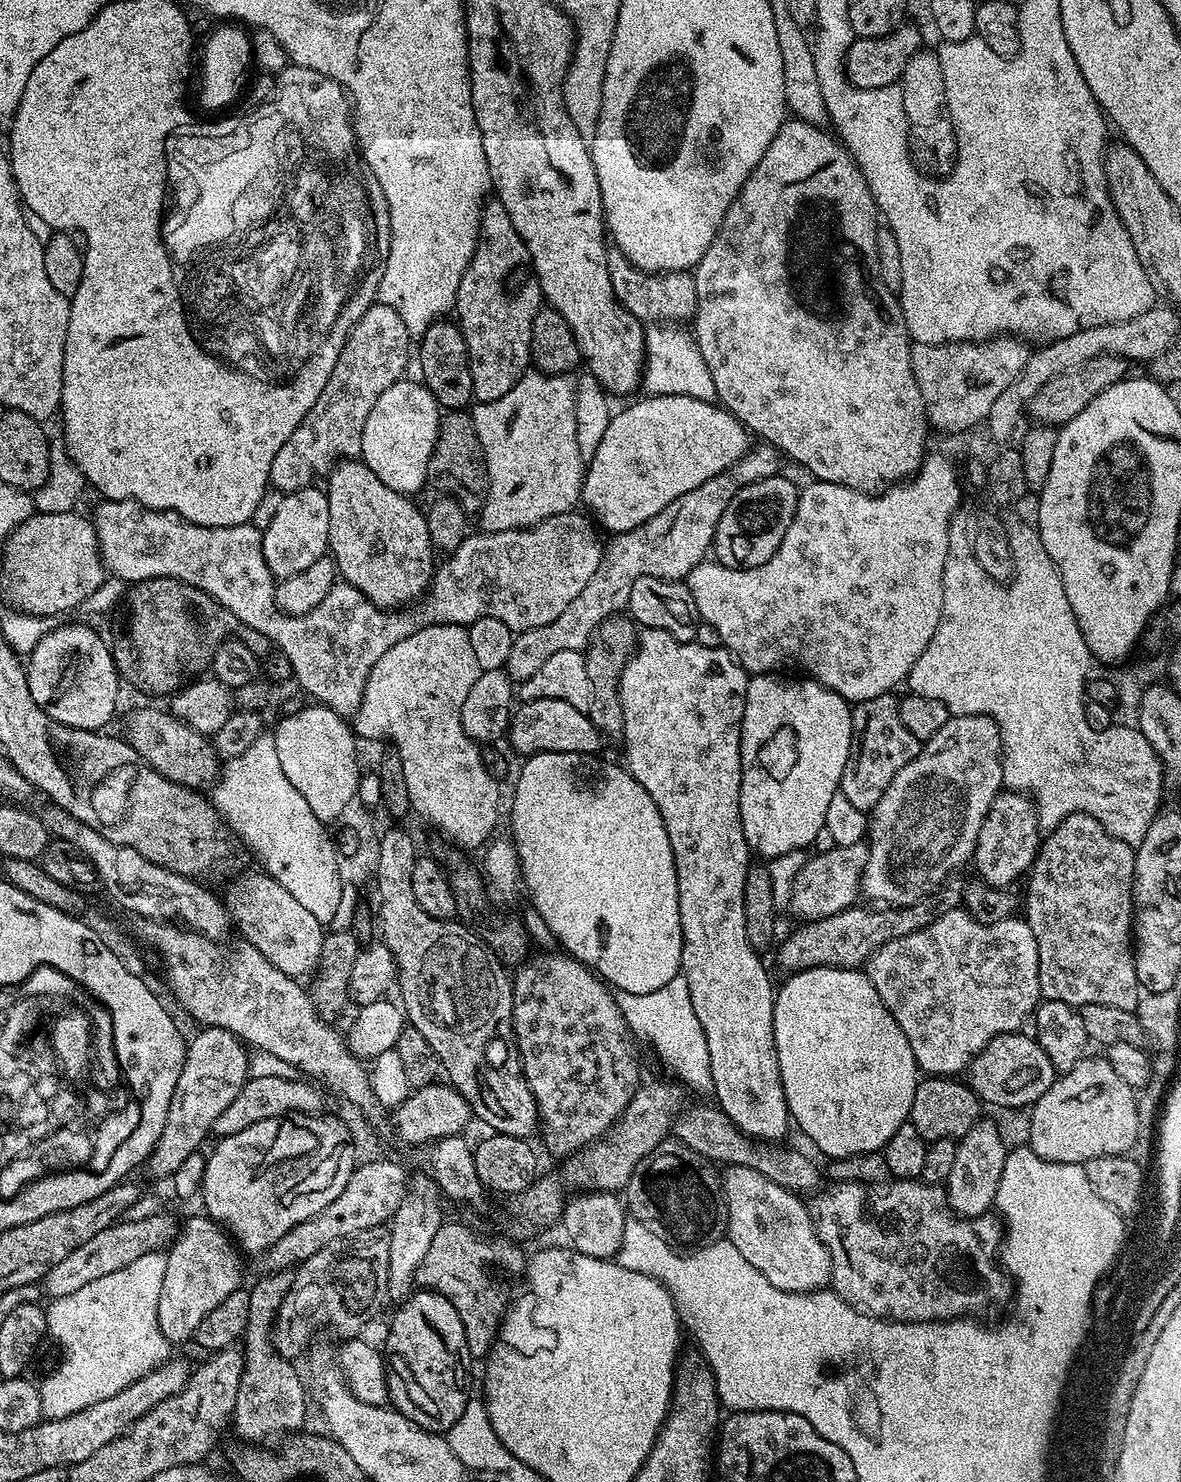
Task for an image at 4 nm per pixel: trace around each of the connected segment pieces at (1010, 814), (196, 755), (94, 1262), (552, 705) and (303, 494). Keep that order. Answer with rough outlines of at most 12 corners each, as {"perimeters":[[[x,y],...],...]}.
{"perimeters":[[[1001,791],[978,830],[975,875],[1015,885],[1042,829],[1031,796]],[[140,708],[126,739],[158,774],[187,788],[215,781],[209,737],[171,711]],[[165,1212],[120,1220],[49,1270],[49,1297],[74,1294],[169,1247]],[[558,698],[511,713],[513,753],[599,753],[605,737]],[[320,486],[282,498],[260,541],[273,577],[329,551]]]}

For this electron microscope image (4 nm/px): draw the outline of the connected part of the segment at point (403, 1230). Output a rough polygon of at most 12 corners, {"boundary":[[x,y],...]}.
{"boundary":[[413,1175],[387,1225],[389,1301],[413,1291],[446,1216],[431,1175]]}

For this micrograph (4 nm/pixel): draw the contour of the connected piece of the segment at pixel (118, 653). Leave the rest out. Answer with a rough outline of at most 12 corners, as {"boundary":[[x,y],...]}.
{"boundary":[[142,580],[111,645],[140,692],[199,677],[238,621],[181,580]]}

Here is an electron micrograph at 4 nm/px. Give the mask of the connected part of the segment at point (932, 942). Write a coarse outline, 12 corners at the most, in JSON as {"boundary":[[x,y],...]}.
{"boundary":[[954,906],[866,975],[916,1067],[963,1073],[1042,999],[1027,919]]}

